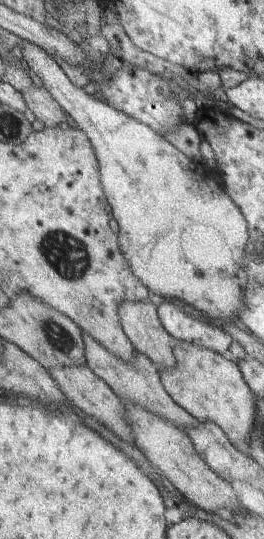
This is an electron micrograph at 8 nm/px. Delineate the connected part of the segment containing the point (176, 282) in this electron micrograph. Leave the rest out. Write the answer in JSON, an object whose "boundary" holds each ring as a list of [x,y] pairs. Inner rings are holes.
{"boundary":[[[24,40],[23,48],[17,52],[31,73],[42,80],[43,87],[62,107],[70,121],[86,133],[90,144],[96,149],[98,164],[101,164],[102,184],[106,196],[109,196],[121,251],[132,266],[134,276],[163,299],[179,299],[209,318],[225,322],[231,322],[235,317],[240,318],[242,310],[246,308],[242,288],[246,282],[244,246],[248,242],[248,228],[244,220],[245,214],[237,202],[224,194],[216,182],[212,182],[212,176],[208,176],[206,182],[206,172],[202,166],[198,170],[198,166],[192,164],[190,178],[190,160],[178,148],[172,146],[161,134],[154,132],[149,125],[134,120],[134,117],[112,108],[105,101],[94,98],[88,91],[72,84],[54,57],[38,44]]]}

